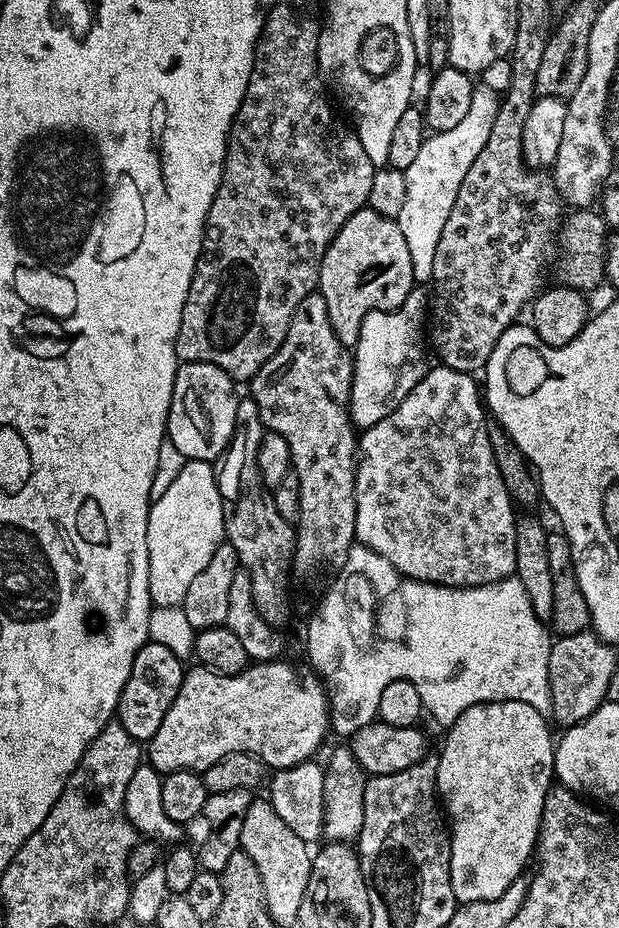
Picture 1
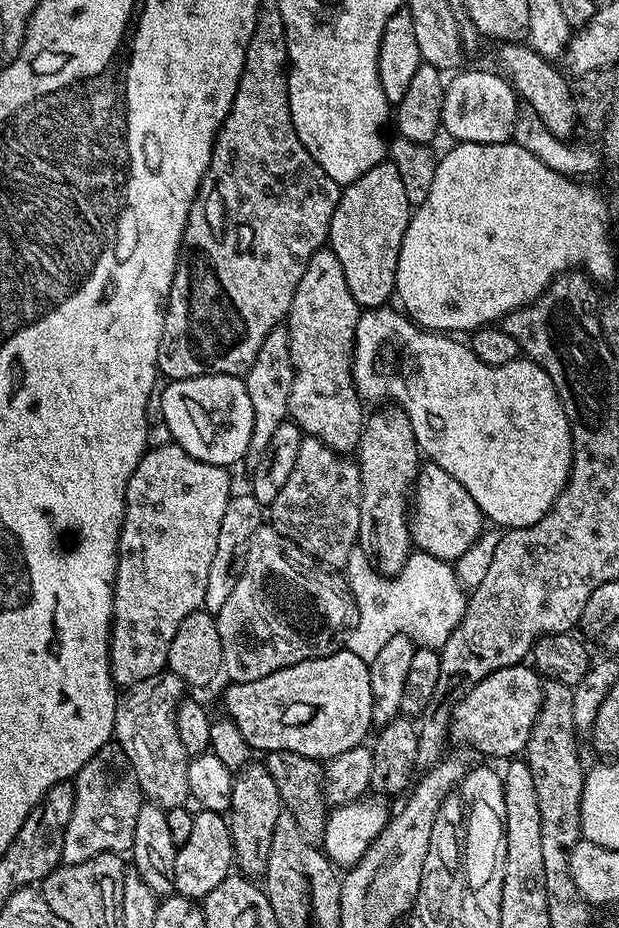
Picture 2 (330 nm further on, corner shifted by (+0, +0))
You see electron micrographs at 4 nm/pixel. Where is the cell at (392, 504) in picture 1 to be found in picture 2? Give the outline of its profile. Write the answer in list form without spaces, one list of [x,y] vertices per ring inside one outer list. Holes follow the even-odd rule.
[[[431,462],[421,463],[410,492],[410,531],[412,543],[419,551],[439,560],[456,562],[459,556],[471,550],[484,524],[486,517],[478,502],[470,498],[466,486],[462,486],[458,478],[450,478],[442,466]]]

